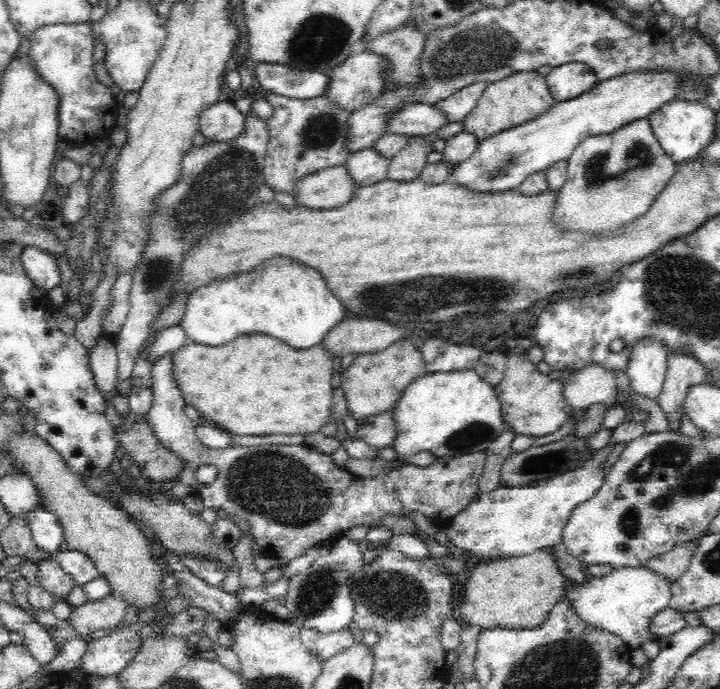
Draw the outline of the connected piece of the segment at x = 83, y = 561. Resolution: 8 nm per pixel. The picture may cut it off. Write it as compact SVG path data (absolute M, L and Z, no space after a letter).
M56 551L52 557L74 580L76 585L83 585L99 576L94 561L86 554L73 551Z

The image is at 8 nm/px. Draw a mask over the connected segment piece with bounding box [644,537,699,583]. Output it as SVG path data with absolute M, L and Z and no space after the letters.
M693 537L692 540L676 544L670 552L650 558L644 565L654 569L655 572L662 573L670 583L673 583L689 567L691 556L694 555L698 544L699 537Z

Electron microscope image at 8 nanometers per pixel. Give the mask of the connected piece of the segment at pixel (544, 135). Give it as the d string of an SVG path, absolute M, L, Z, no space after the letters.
M638 69L598 81L592 89L573 97L572 100L555 103L548 112L528 123L479 141L469 158L453 167L450 181L462 184L476 192L504 192L519 188L520 183L534 172L546 170L560 160L568 160L578 144L589 136L618 131L626 124L647 118L660 107L680 96L682 86L698 82L694 73L682 73L678 69Z

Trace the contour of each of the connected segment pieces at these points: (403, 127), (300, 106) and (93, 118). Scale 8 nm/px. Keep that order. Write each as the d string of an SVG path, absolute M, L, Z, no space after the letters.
M426 103L404 104L402 110L392 117L388 132L406 134L408 137L424 135L433 139L435 132L448 124L443 112Z
M272 94L268 96L272 108L276 108L274 118L270 120L270 134L267 154L262 169L263 181L274 192L282 190L295 194L298 180L304 175L346 163L350 158L350 109L340 107L330 96L317 96L311 99L294 99L292 97Z
M91 23L41 26L29 38L30 57L38 73L59 93L59 140L81 144L107 138L116 127L119 106L110 88L102 85L93 71L92 52L97 41Z

